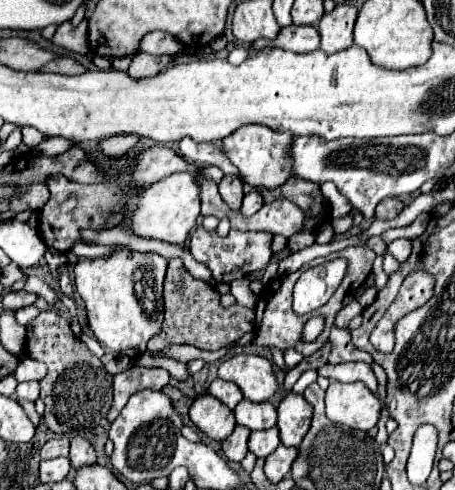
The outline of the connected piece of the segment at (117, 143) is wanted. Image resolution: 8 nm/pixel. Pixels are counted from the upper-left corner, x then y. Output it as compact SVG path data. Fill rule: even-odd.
M112 135L112 137L106 137L98 143L98 151L102 151L106 157L112 157L112 159L120 159L124 157L132 147L138 145L138 137L136 135Z

